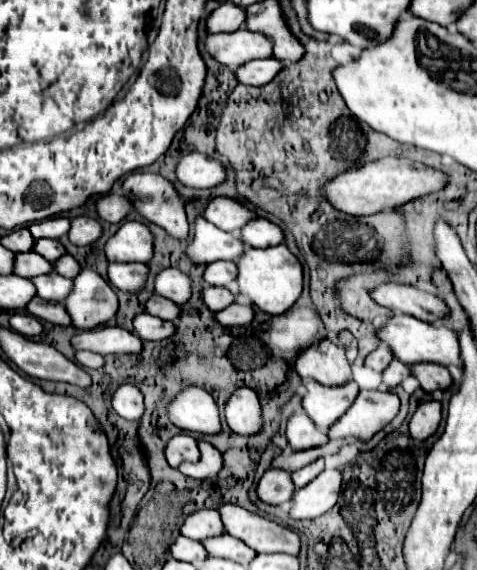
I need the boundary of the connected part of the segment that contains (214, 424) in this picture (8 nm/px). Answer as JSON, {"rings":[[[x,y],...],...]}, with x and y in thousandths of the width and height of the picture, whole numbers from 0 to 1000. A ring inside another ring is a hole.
{"rings":[[[390,679],[352,714],[356,739],[403,760],[457,763],[465,756],[461,721],[449,696],[419,679]]]}

